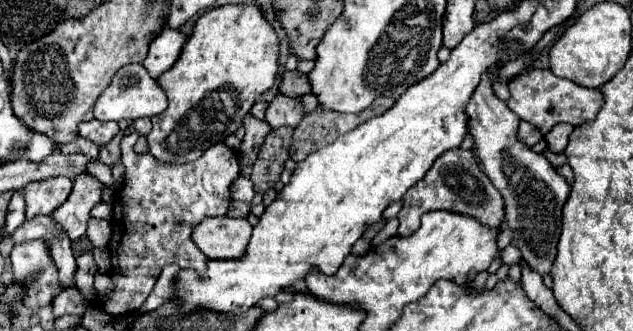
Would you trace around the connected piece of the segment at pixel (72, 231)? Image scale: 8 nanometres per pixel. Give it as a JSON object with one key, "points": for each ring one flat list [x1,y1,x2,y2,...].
{"points":[[79,176,79,180,75,180,73,184,73,192,67,202,63,202,51,214,51,218,63,228,63,232,71,240,79,240,85,234,89,212,97,202,101,202,101,188,103,184,95,176]]}

